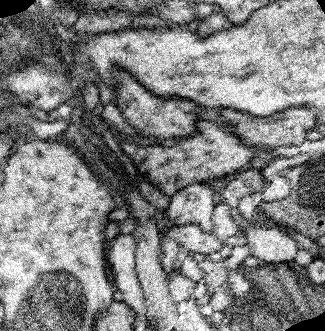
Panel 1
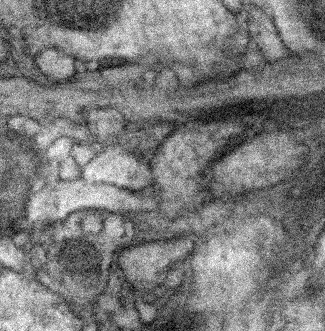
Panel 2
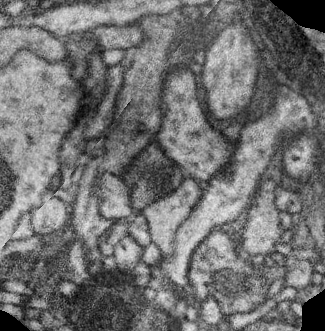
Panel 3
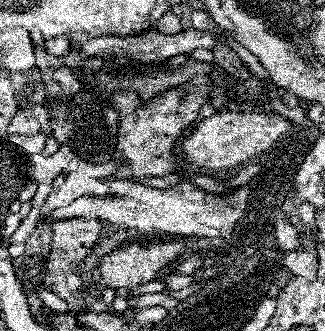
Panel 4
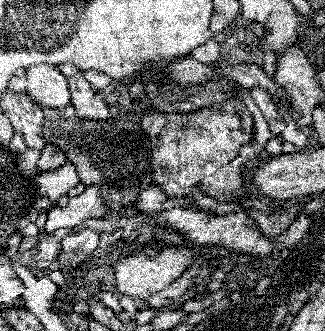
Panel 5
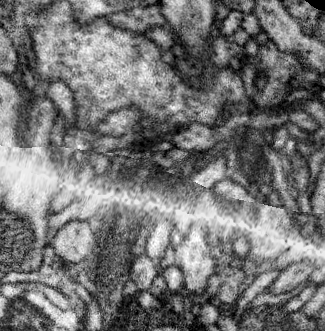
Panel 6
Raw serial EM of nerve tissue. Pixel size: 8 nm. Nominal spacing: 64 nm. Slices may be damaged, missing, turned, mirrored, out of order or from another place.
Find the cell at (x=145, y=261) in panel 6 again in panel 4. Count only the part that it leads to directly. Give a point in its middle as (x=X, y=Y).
(x=22, y=123)

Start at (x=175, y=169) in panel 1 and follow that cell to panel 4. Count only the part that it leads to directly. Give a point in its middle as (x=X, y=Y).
(x=146, y=130)

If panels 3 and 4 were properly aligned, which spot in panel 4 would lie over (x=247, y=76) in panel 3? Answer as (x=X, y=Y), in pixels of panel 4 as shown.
(x=229, y=157)

